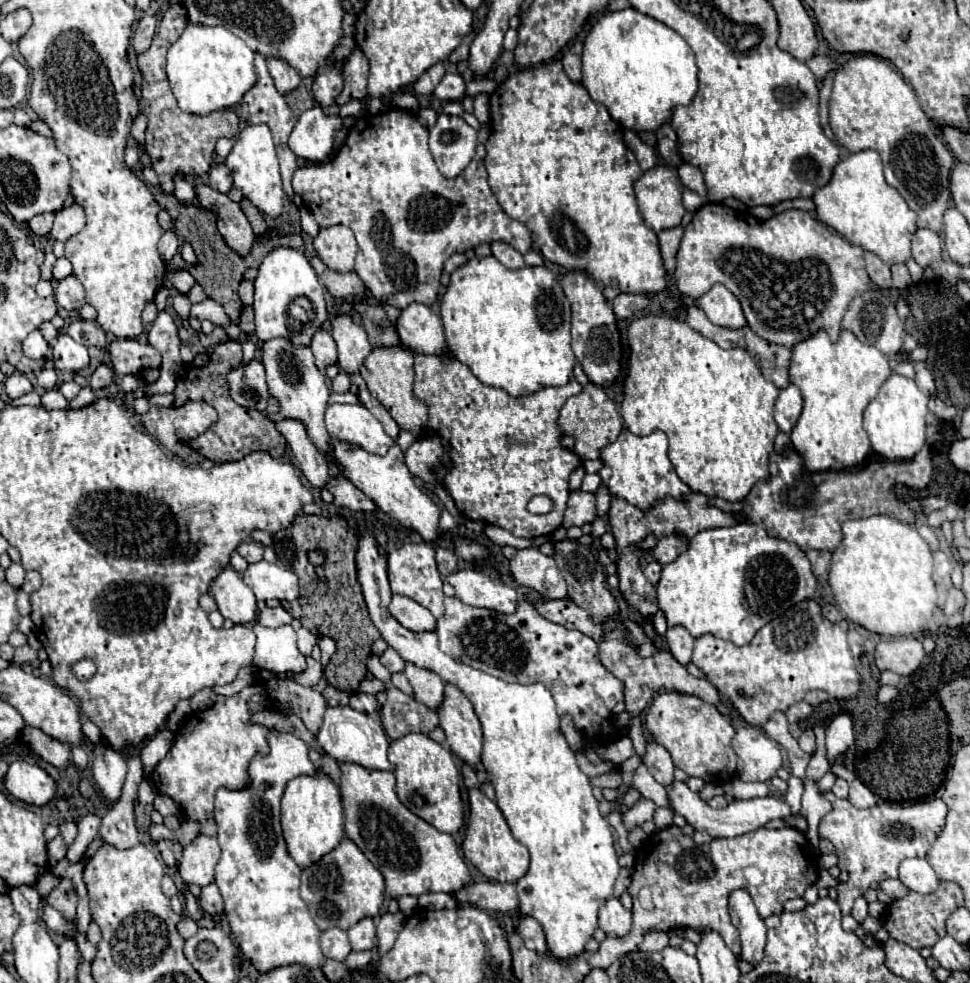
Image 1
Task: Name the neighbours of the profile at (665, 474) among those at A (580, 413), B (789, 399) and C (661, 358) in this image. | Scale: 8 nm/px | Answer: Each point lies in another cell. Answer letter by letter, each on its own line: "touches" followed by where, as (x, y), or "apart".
A: touches (610, 443)
B: apart
C: touches (667, 453)

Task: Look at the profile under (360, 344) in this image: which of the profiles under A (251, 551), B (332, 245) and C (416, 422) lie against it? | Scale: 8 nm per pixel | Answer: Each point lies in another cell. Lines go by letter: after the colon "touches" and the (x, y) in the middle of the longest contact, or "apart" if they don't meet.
A: apart
B: apart
C: touches (364, 360)

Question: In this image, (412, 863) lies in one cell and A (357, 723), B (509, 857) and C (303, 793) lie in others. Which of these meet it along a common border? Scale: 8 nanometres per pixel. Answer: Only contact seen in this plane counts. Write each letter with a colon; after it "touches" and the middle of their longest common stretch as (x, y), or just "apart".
A: touches (365, 767)
B: touches (462, 854)
C: touches (343, 811)

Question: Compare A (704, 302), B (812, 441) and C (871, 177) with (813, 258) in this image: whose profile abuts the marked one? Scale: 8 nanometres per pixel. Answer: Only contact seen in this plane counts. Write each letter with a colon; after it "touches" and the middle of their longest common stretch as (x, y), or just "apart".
A: touches (732, 293)
B: touches (815, 333)
C: touches (839, 233)

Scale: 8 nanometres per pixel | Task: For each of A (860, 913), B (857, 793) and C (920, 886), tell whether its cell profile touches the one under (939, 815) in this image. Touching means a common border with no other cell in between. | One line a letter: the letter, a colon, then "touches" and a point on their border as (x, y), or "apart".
A: touches (853, 902)
B: touches (859, 807)
C: touches (903, 859)

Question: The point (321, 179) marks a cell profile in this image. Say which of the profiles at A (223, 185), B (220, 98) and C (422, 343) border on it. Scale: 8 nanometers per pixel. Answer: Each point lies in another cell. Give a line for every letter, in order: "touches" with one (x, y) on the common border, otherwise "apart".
A: apart
B: apart
C: touches (418, 303)

